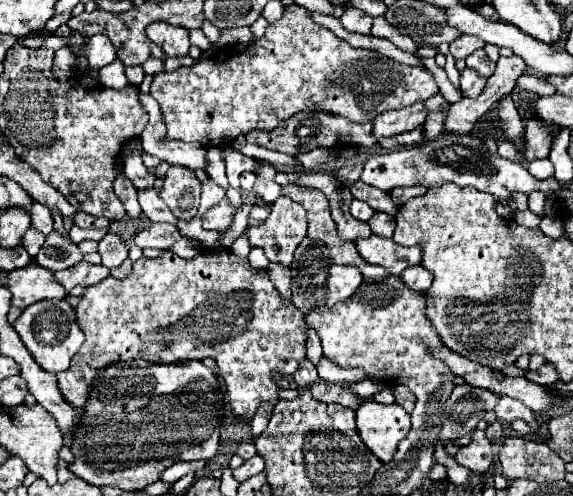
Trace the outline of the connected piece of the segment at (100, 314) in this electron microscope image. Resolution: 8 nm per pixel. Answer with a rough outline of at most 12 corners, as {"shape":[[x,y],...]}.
{"shape":[[223,247],[87,287],[59,373],[211,357],[233,415],[279,401],[307,323]]}

